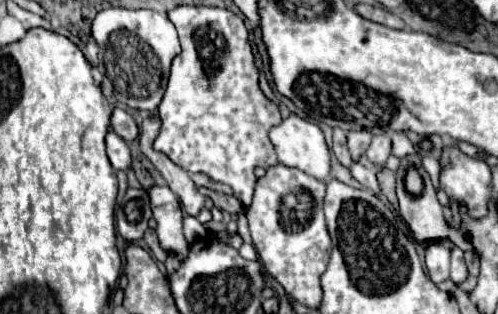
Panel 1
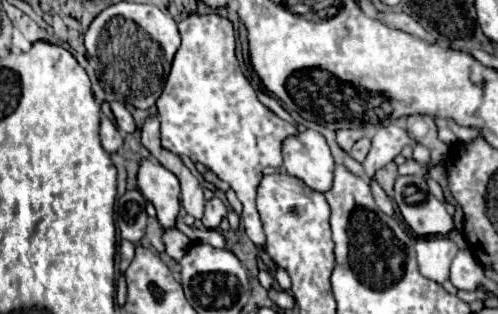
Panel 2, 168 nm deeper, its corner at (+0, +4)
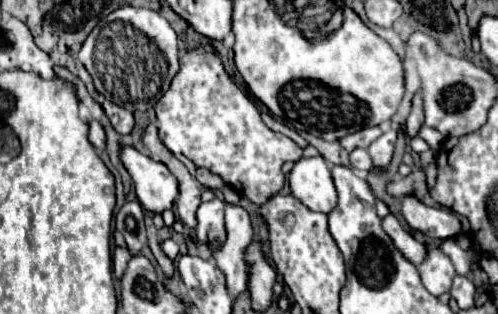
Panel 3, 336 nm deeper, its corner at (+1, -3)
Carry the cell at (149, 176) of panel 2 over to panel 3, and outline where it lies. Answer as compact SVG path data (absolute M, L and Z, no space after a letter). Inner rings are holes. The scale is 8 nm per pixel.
M130 145L120 147L120 161L130 173L136 197L144 209L154 213L172 209L178 197L178 181L164 163L152 161Z

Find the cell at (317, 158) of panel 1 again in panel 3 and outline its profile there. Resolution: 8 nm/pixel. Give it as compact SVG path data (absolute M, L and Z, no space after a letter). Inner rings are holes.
M322 157L300 159L288 175L292 195L312 211L330 213L338 205L330 167Z

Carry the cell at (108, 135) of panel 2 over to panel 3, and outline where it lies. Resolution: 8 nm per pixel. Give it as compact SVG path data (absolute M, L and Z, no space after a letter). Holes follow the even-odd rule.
M90 121L88 123L88 139L90 139L90 143L94 145L94 147L100 147L100 149L104 149L104 141L106 141L106 135L104 135L104 129L102 129L102 125L98 123L98 121Z

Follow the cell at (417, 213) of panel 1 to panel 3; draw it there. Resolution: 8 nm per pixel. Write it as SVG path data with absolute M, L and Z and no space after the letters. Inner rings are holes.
M416 197L402 199L402 217L412 229L424 233L430 239L450 239L462 233L462 225L456 215L428 207Z

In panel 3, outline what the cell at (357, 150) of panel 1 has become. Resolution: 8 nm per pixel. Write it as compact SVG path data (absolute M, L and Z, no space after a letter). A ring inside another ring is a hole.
M354 149L352 153L350 153L350 165L354 167L354 169L360 169L360 171L370 171L374 165L372 165L372 159L370 159L370 155L368 155L368 151L366 149Z

